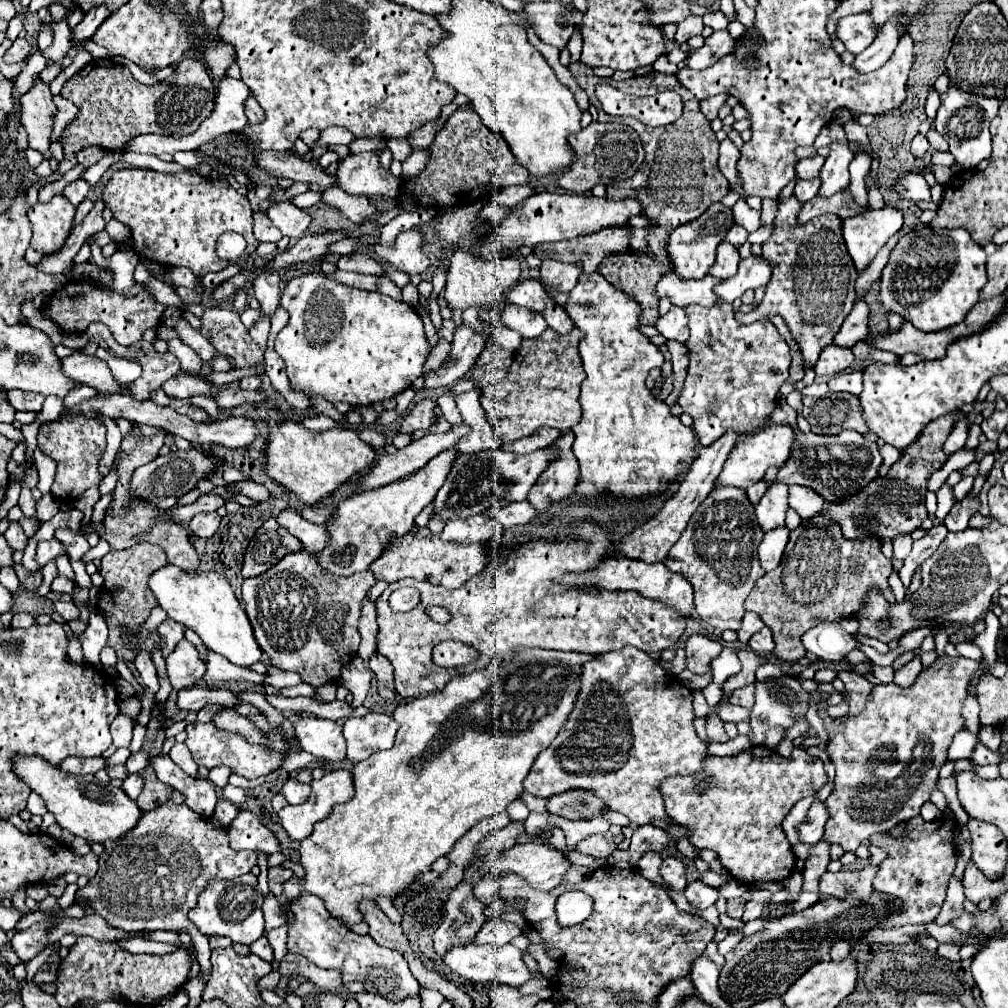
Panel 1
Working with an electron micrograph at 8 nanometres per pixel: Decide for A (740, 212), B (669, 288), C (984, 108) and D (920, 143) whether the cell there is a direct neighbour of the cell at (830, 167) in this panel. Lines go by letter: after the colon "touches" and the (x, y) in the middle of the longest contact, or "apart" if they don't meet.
A: apart
B: apart
C: apart
D: apart

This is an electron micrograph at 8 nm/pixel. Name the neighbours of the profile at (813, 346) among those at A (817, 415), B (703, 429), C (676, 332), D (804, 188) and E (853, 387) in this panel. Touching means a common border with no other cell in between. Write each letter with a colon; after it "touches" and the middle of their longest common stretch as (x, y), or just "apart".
A: apart
B: touches (748, 323)
C: apart
D: touches (797, 199)
E: apart

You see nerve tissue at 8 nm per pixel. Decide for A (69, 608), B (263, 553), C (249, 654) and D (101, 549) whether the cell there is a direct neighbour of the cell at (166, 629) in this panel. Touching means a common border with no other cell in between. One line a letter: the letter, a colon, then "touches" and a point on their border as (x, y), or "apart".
A: apart
B: apart
C: touches (177, 622)
D: apart

